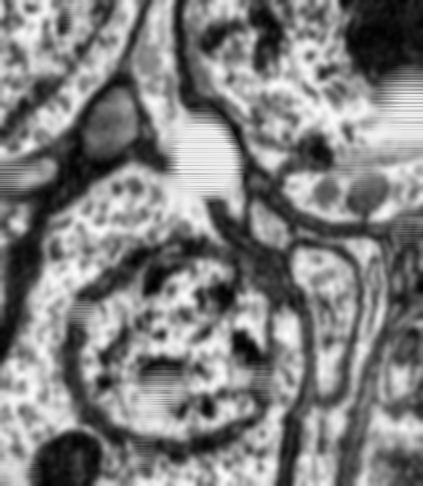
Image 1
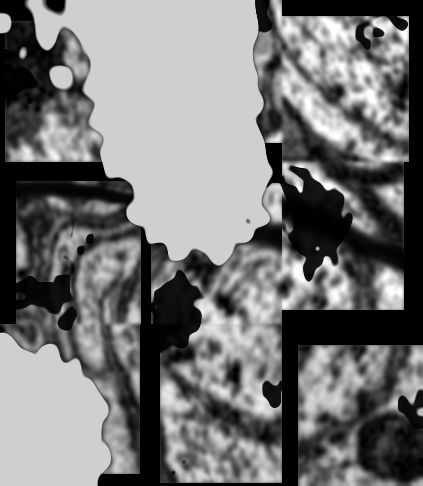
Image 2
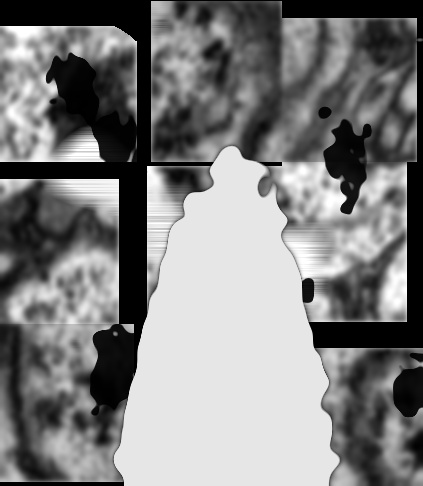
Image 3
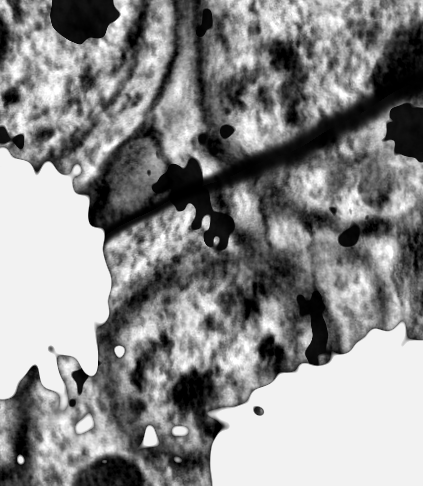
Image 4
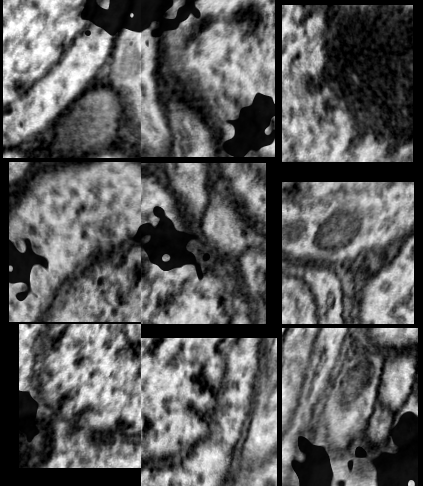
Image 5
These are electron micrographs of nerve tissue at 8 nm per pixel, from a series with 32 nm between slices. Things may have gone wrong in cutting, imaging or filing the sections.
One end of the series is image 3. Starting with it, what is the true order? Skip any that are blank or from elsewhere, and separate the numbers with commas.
3, 4, 1, 2, 5

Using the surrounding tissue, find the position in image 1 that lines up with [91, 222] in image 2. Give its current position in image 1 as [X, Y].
[346, 227]

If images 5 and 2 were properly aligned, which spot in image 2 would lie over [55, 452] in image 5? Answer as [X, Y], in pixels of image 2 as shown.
[357, 460]

